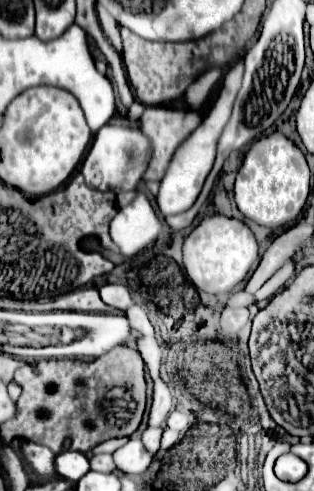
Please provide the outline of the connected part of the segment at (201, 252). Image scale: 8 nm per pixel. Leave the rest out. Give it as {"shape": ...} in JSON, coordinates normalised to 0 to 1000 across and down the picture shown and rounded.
{"shape":[[[669,440],[650,444],[586,489],[586,546],[605,574],[662,599],[720,599],[752,578],[764,578],[809,530],[822,525],[822,497],[803,468],[745,444],[726,440]]]}

